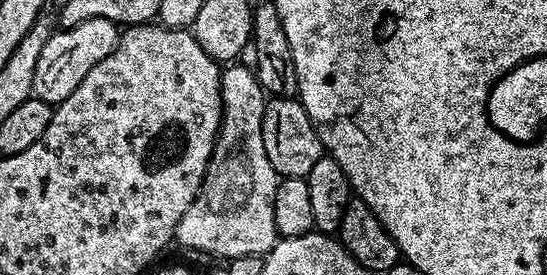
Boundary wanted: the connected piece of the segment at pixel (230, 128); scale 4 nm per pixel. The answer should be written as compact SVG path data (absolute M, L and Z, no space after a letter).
M231 63L222 70L223 78L221 79L221 95L223 96L223 122L219 124L219 134L215 140L215 146L211 152L211 158L207 164L207 170L203 176L203 182L199 188L199 194L193 199L193 203L189 203L189 211L185 211L185 215L181 215L181 223L177 223L175 228L174 240L180 241L187 249L196 249L199 253L212 253L215 257L223 257L222 259L230 259L233 257L263 257L270 253L277 240L275 232L275 224L273 223L273 195L277 195L277 187L281 180L276 173L273 163L269 163L269 155L265 155L265 139L263 138L263 112L267 106L263 88L259 85L259 81L255 78L254 72L247 69L244 65Z

